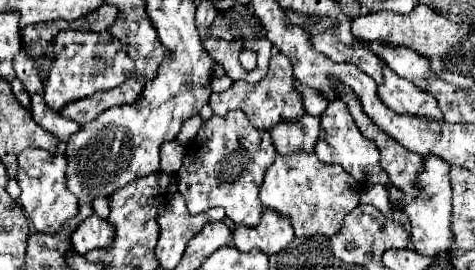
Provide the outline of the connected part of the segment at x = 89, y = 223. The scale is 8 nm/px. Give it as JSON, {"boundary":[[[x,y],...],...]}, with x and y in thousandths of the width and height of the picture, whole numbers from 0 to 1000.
{"boundary":[[[196,793],[162,837],[149,874],[149,896],[162,941],[179,941],[200,919],[225,919],[229,896],[238,896],[238,837]]]}

